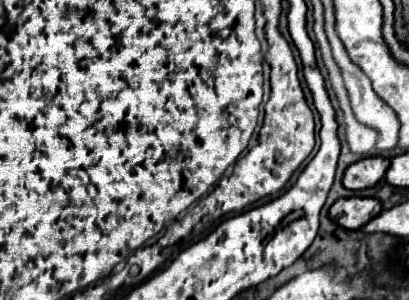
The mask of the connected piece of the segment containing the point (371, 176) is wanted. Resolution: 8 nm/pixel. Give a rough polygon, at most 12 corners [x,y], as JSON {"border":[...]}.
{"border":[[363,157],[347,167],[343,185],[353,191],[385,177],[389,159]]}

